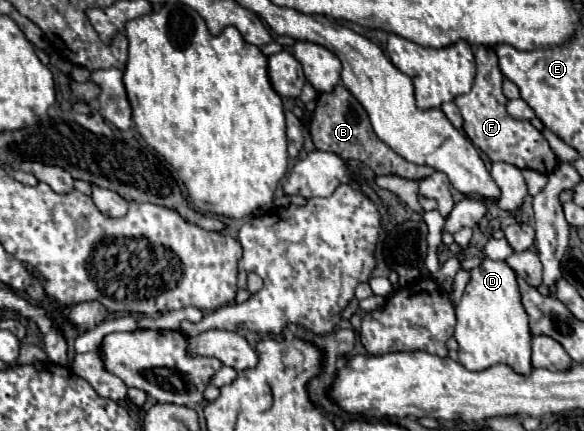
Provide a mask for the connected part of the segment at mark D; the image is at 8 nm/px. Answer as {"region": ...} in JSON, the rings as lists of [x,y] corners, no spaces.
{"region":[[[481,257],[481,263],[469,273],[471,279],[455,309],[457,325],[453,337],[459,343],[459,363],[469,371],[483,371],[491,365],[507,363],[517,373],[531,373],[529,315],[525,315],[525,307],[521,307],[515,271],[505,261]]]}

